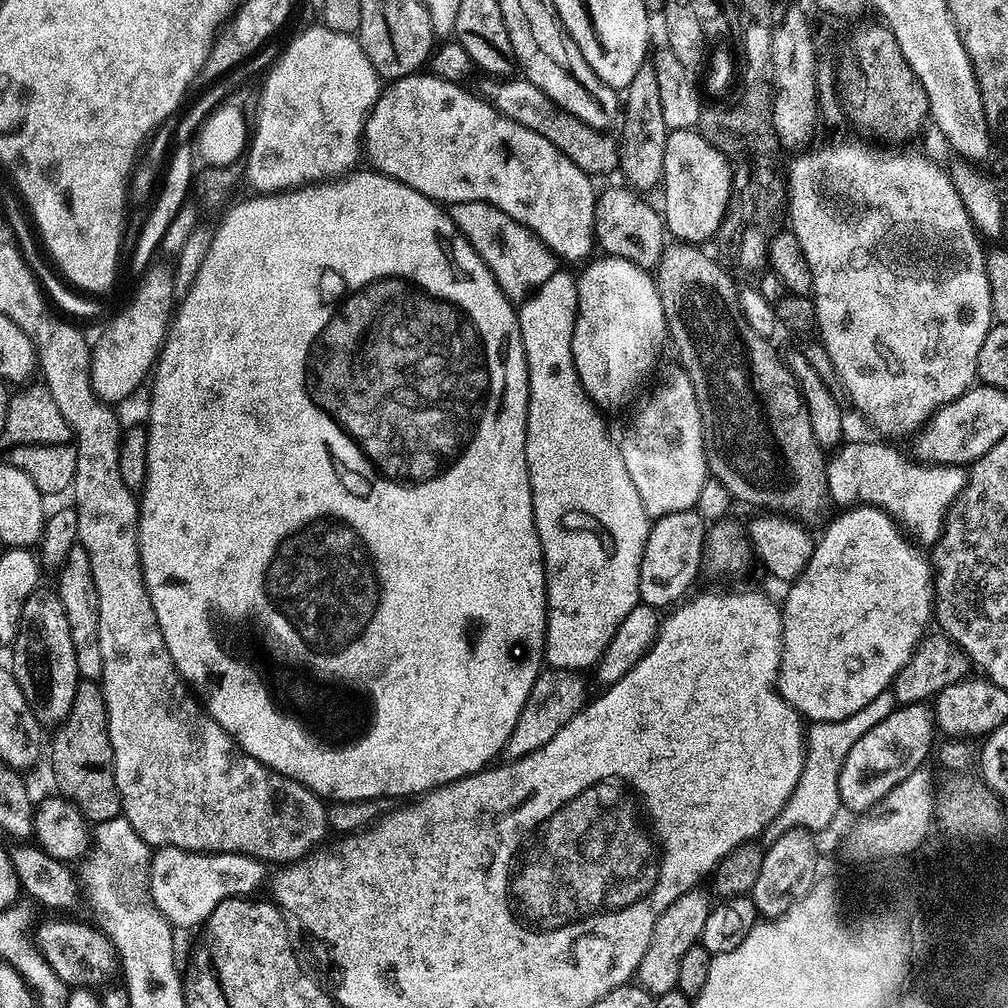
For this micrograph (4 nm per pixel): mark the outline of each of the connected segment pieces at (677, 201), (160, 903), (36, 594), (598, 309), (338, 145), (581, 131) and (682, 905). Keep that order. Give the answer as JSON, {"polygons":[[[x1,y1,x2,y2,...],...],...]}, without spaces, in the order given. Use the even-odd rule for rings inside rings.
{"polygons":[[[678,128,669,131,664,158,664,226,677,241,703,245,717,235,732,197,732,168,728,159,698,130]],[[157,848,147,865,151,903,169,924,180,928,203,925,224,900,248,898,264,880,265,865,243,854,229,852,187,852,181,848]],[[37,586,26,598,26,606,22,606,22,618,20,619,20,632,16,636,15,644,11,645,12,661,10,667,34,718,42,726,59,726,70,714,70,706,74,706,74,694,76,686,82,677,78,666,74,662,74,642,70,642,70,622,66,622,66,610,60,601,59,591,52,592,45,586]],[[604,254,599,258,601,260,593,259,587,265,589,268,584,273,579,273,576,281,578,310,572,335,572,353,580,385,588,391,589,398,596,403,597,408,609,410,608,408,626,403,631,398,632,391,651,374,664,340,666,344,668,319,664,317,655,279,645,269,617,256]],[[323,26,300,32,284,48,276,65,268,72,264,88,259,89,258,120,247,145,244,160,246,180,262,194,288,191,308,183,319,183,347,173,362,156,364,123,367,122,376,99,380,97,382,81,370,66,370,58,362,50,356,36,338,34]],[[508,78,493,90,490,95,490,103,495,106,506,118,526,126,526,130,534,130,534,134,542,134,546,142,558,146,574,166,578,166,583,172,593,178,604,176,607,172,616,172,618,168,618,140,611,131,603,128,595,128,562,110,538,86,523,78]],[[693,890,682,894,654,922,654,934,650,934,650,946,646,946,646,954,642,954,642,962,636,968,635,979,639,987,646,989,655,998,667,992,677,991,678,969,682,962,682,954,690,950,700,939,702,926,706,926,706,918,710,907,710,899,701,890]]]}

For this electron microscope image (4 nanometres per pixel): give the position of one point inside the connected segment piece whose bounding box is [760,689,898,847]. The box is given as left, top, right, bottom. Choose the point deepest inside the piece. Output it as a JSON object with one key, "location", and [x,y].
{"location":[814,802]}

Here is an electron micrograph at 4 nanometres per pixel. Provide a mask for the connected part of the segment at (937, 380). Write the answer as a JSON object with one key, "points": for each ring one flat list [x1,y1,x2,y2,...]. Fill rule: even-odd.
{"points":[[844,144,838,148,820,148,807,151,795,157,792,169,787,169,786,183,788,186,788,207,786,209,786,220,790,225,790,231,798,238,798,243,802,246,802,254,806,254,806,262,810,262,812,271,812,296,816,306,816,328,818,329,818,339,824,344,826,353,830,354,830,360,835,368,835,379,840,380,842,387,848,391,848,396,852,399,852,404,881,432,884,436,908,436,919,433,920,429,928,423,932,413,944,404,952,404,962,393,969,391,977,379,976,363,978,362,978,350,982,350,982,342,986,342,986,334,990,331,994,323,992,314,992,299,990,298,990,282,986,274,986,252,980,249,982,243,978,235,977,228,972,224,972,220,967,216,966,207,962,204,958,191,954,190,951,184,951,178,948,177,947,171,941,169,936,164,931,164,924,156,883,156,880,152,871,152,868,148,863,148,860,144]]}

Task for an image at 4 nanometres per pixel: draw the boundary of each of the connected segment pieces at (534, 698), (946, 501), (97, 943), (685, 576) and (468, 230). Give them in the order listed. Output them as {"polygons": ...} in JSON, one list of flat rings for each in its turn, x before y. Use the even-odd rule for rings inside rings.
{"polygons":[[[545,667,540,677,534,682,530,690,530,698,526,698,526,706,522,706,522,714,518,714,518,722,514,722,514,730,508,739,507,755,512,758,519,758,546,746,574,714,583,710,590,693,584,685,584,680,579,671,570,668]],[[860,440,843,443,827,461,829,499,840,508,848,508,857,501,882,509,901,529,920,546,936,543,943,528,948,506,967,484,967,473,959,465,930,464,910,460,896,449]],[[48,920,37,927,34,939,46,958,50,970,62,978,62,982,72,988,99,989,118,976,118,957,116,947,105,932,91,923,80,920],[100,984,100,985,99,985]],[[695,510,680,513,676,520,664,520,651,525,639,566,641,603,660,610,662,606,671,607,684,598,682,596,693,584,700,564,701,568,703,565,707,529,705,520]],[[481,200,474,202,458,202,451,205,450,215,454,226,470,242,470,246,482,258,482,262,492,272,492,277,498,282,500,289,508,295,509,300,513,302,523,302,558,271,558,258,555,254,533,234,524,224,520,224,510,214,498,210,498,206,487,204]]]}

